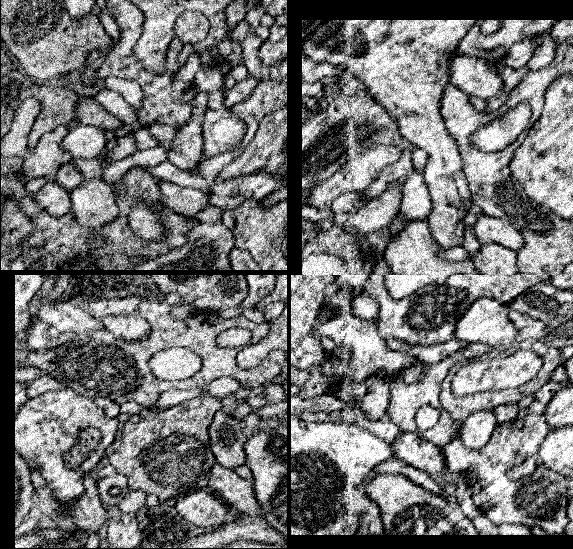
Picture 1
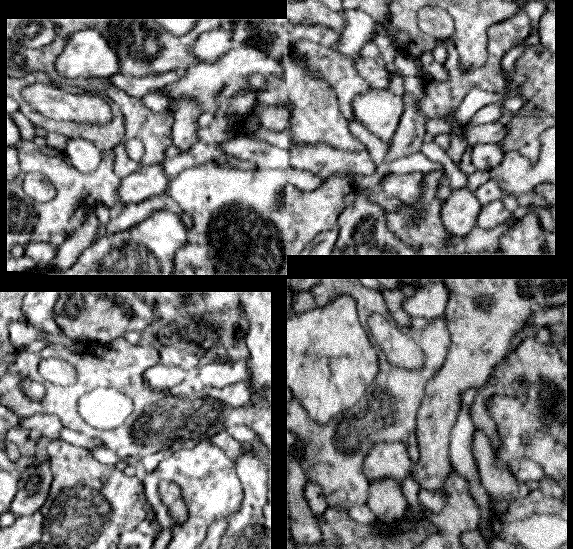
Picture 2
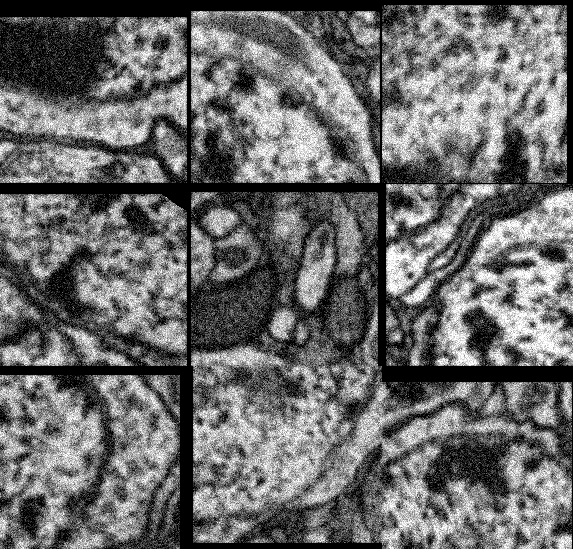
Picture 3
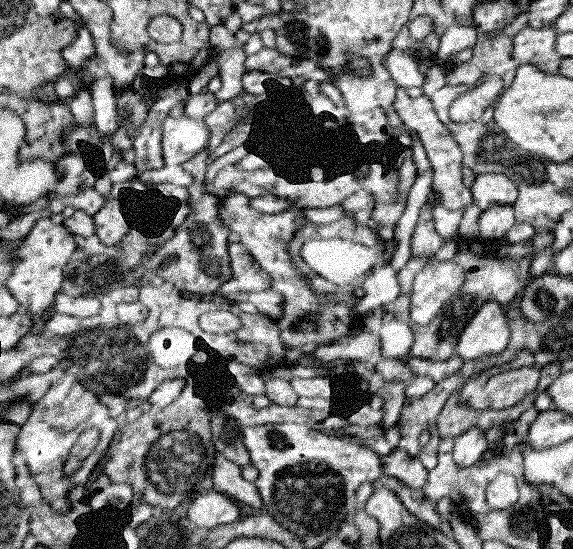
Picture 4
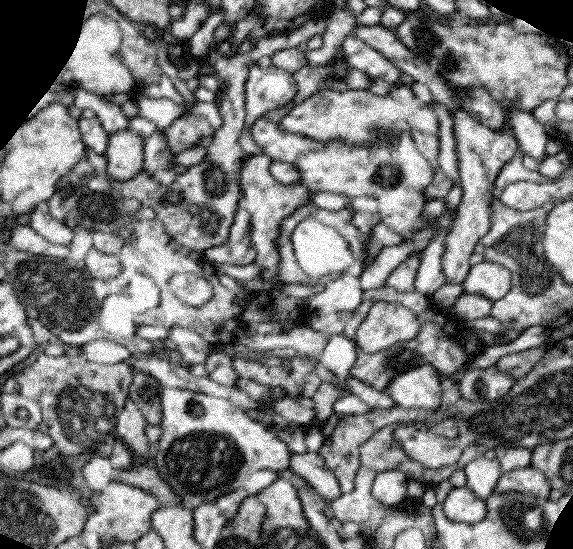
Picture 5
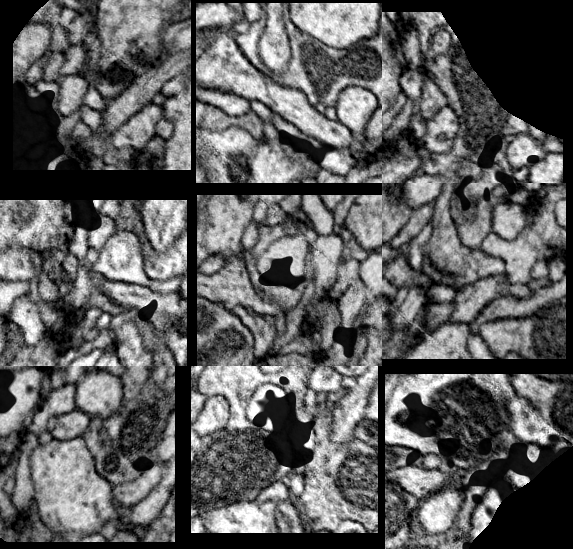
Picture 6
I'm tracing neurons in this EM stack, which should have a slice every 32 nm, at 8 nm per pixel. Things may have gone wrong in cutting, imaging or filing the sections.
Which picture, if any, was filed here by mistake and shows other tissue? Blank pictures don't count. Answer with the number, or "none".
3

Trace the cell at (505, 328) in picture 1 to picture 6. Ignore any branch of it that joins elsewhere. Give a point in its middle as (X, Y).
(424, 183)

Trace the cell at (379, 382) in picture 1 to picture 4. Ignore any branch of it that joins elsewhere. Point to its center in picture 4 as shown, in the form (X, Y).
(394, 394)

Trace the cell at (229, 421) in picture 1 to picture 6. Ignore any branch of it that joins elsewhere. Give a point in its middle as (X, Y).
(371, 431)

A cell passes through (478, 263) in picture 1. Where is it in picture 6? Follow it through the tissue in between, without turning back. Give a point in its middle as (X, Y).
(381, 121)

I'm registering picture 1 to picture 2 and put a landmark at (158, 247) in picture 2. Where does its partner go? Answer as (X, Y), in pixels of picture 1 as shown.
(396, 503)

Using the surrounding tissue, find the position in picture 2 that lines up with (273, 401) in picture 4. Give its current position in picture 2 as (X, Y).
(0, 440)

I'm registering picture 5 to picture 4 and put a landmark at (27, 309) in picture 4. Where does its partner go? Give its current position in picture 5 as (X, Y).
(5, 211)

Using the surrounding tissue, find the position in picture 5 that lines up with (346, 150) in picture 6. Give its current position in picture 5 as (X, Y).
(440, 282)

